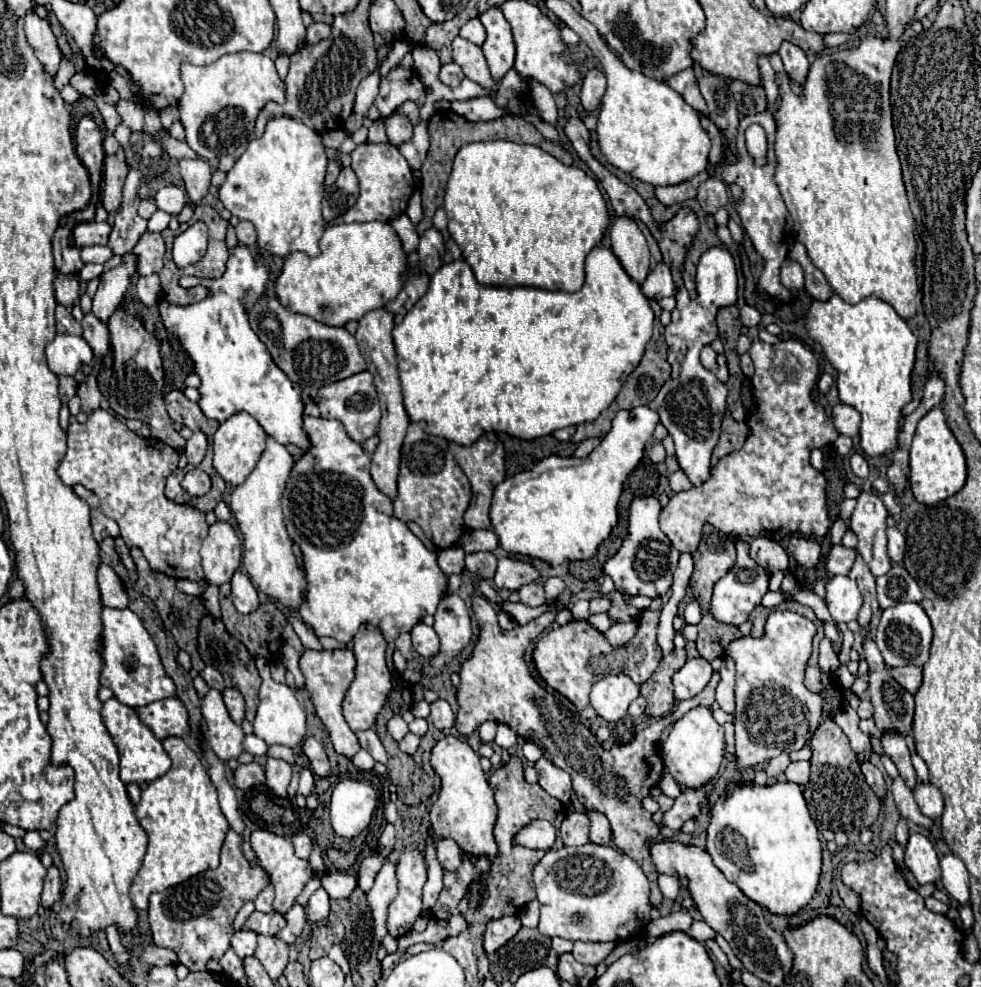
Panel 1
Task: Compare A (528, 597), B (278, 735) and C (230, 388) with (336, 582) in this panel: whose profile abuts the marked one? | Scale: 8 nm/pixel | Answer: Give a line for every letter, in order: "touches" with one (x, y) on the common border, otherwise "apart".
A: apart
B: apart
C: touches (307, 434)

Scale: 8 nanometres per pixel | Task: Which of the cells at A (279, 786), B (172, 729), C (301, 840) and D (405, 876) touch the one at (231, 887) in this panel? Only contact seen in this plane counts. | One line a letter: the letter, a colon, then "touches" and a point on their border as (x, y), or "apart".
A: apart
B: apart
C: apart
D: apart

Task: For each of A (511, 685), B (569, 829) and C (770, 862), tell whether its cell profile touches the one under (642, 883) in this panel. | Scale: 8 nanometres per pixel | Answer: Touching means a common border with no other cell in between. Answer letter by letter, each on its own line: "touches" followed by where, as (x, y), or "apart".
A: touches (640, 867)
B: touches (576, 846)
C: apart

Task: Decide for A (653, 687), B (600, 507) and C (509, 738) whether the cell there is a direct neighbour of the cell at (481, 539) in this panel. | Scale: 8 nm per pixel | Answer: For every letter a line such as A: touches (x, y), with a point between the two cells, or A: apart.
A: apart
B: touches (496, 535)
C: apart

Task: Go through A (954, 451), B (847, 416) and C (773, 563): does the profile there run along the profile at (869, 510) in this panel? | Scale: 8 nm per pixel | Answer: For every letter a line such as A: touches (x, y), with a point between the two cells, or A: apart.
A: apart
B: apart
C: apart

